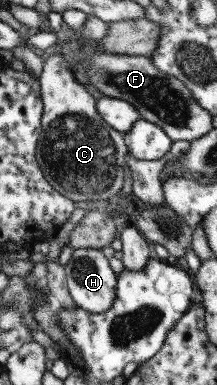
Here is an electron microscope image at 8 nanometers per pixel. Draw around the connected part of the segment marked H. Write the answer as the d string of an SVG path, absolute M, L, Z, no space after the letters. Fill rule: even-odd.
M97 249L73 250L64 265L66 286L73 303L87 313L105 313L115 299L115 269L109 267L108 259Z

